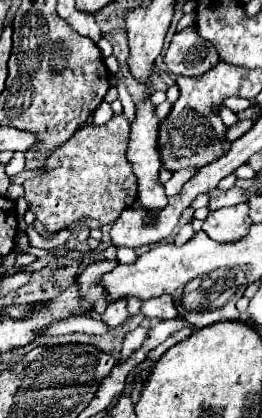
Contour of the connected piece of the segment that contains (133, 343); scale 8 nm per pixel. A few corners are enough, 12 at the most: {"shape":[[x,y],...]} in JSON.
{"shape":[[147,328],[137,330],[125,336],[121,362],[131,356],[137,346],[143,344]]}

